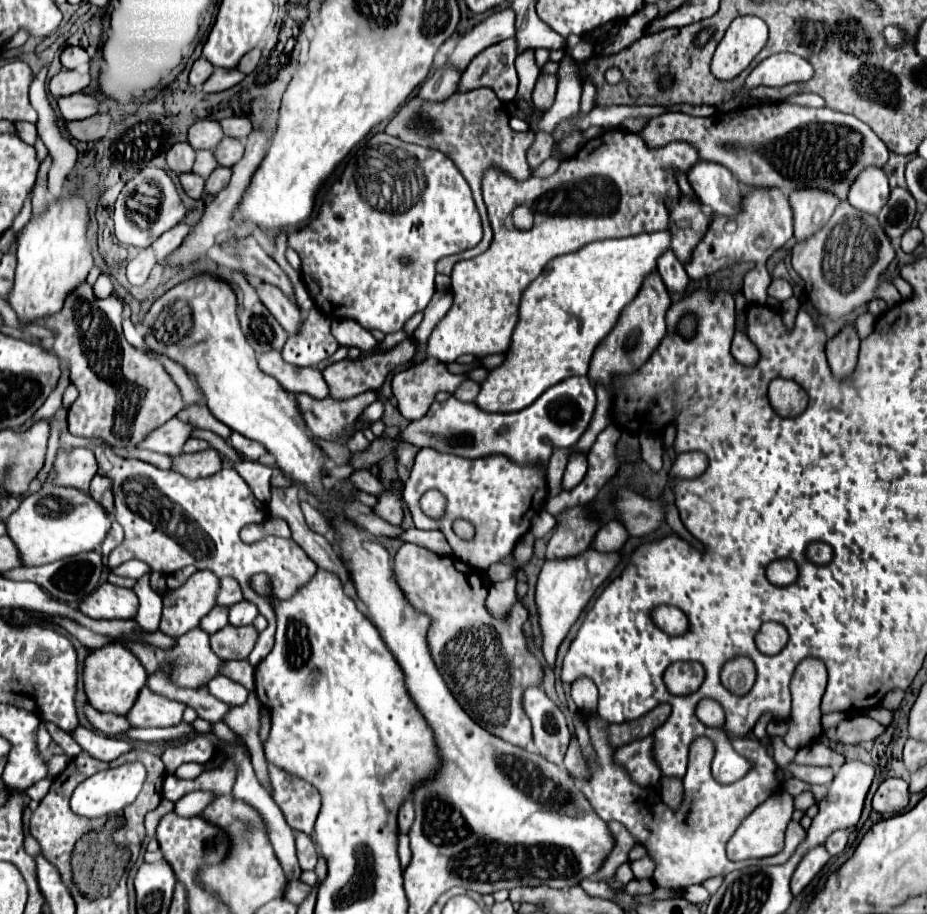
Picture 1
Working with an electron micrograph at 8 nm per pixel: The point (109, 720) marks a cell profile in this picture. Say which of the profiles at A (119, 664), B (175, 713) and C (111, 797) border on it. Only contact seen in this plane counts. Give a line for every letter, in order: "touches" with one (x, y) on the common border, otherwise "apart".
A: touches (105, 712)
B: touches (127, 721)
C: apart

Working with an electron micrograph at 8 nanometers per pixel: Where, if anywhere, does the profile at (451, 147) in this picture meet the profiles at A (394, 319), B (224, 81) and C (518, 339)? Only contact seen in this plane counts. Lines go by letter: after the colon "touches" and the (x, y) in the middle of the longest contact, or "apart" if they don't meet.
A: touches (463, 178)
B: apart
C: apart

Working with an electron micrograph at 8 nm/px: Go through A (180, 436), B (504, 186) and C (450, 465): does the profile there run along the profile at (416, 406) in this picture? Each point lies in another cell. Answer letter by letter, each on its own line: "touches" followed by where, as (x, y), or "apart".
A: apart
B: touches (436, 358)
C: apart

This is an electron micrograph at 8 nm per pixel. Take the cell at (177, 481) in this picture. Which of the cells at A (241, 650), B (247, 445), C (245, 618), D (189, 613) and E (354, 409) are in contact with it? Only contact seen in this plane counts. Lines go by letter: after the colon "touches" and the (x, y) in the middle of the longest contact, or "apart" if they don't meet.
A: touches (253, 647)
B: apart
C: touches (253, 604)
D: touches (161, 612)
E: apart

